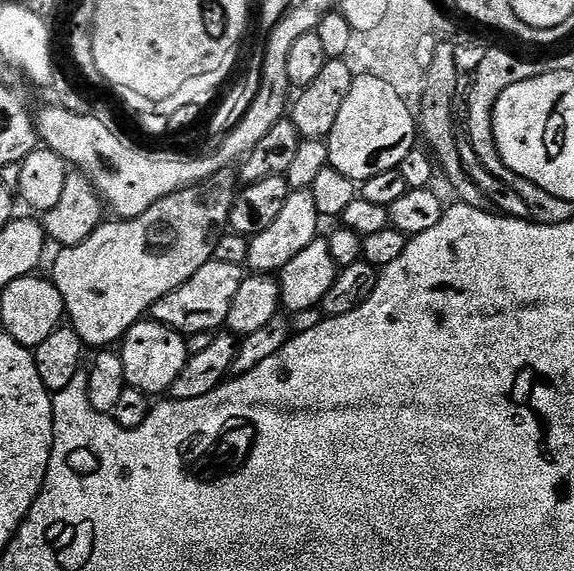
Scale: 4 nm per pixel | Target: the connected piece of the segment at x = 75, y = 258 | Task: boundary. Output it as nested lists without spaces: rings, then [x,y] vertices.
[[[223,171],[211,177],[209,181],[200,181],[187,185],[186,188],[178,189],[172,195],[152,203],[152,207],[148,207],[148,211],[144,211],[144,215],[136,215],[135,217],[125,219],[113,219],[114,221],[107,220],[99,225],[96,231],[92,231],[92,235],[88,235],[88,239],[84,239],[84,243],[80,243],[76,247],[62,247],[57,250],[58,258],[54,261],[52,280],[62,296],[62,302],[66,308],[65,316],[68,318],[69,324],[80,335],[83,346],[102,345],[98,347],[110,347],[113,346],[110,345],[113,341],[114,344],[121,342],[128,330],[135,323],[143,320],[153,310],[154,304],[160,299],[164,299],[164,295],[176,291],[176,287],[188,283],[188,279],[192,279],[192,275],[196,275],[196,271],[200,271],[200,267],[204,267],[204,263],[214,260],[216,243],[220,240],[223,233],[227,232],[230,223],[230,212],[232,211],[232,203],[234,202],[234,194],[236,192],[236,177],[235,174],[234,177],[232,174],[233,172]]]

